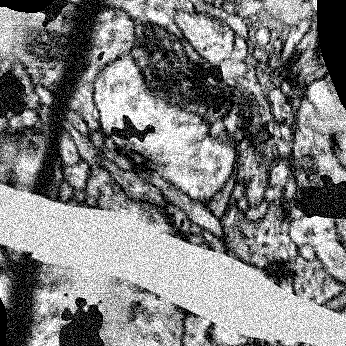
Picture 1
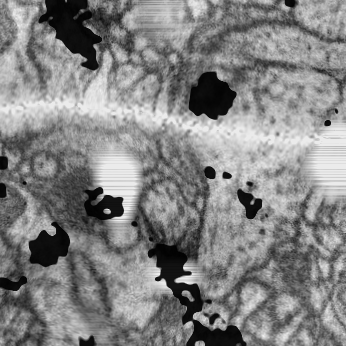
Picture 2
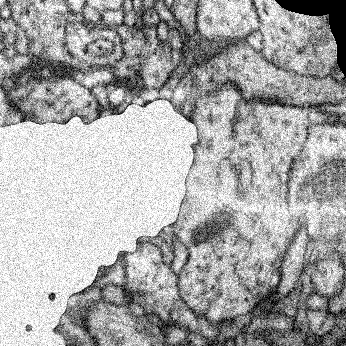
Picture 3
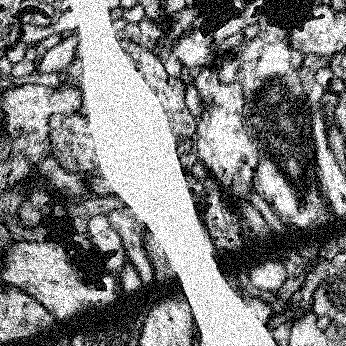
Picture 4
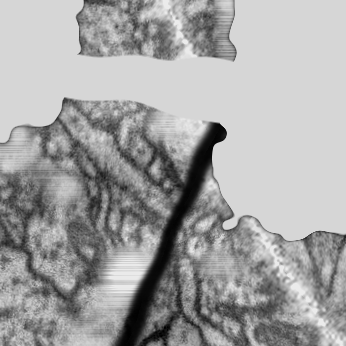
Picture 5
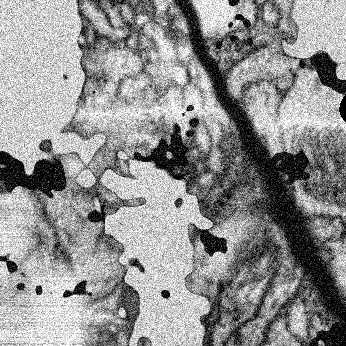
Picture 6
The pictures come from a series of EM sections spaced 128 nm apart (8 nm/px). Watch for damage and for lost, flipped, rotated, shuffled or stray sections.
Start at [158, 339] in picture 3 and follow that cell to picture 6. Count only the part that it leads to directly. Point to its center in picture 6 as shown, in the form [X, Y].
[91, 230]

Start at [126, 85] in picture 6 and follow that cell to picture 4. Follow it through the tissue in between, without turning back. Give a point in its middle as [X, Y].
[185, 146]

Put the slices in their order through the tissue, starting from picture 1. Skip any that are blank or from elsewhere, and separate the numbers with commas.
1, 5, 4, 6, 2, 3

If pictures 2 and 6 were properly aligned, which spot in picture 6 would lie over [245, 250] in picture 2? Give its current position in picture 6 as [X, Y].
[241, 252]

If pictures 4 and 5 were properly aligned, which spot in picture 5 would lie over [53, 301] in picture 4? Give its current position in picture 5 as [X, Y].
[63, 286]

